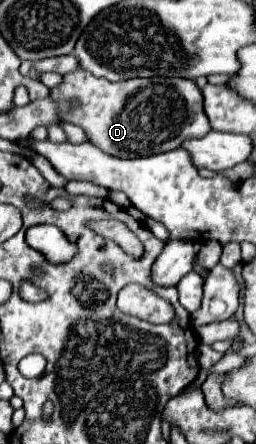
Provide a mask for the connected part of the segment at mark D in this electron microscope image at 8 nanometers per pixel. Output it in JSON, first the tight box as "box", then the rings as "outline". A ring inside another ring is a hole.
{"box":[51,68,211,158],"outline":[[[77,68],[63,76],[63,82],[51,90],[51,98],[75,98],[79,106],[67,114],[67,122],[85,130],[89,142],[117,158],[139,158],[169,152],[181,146],[185,138],[205,136],[211,126],[203,112],[203,96],[193,80],[187,78],[133,78],[109,82]]]}

